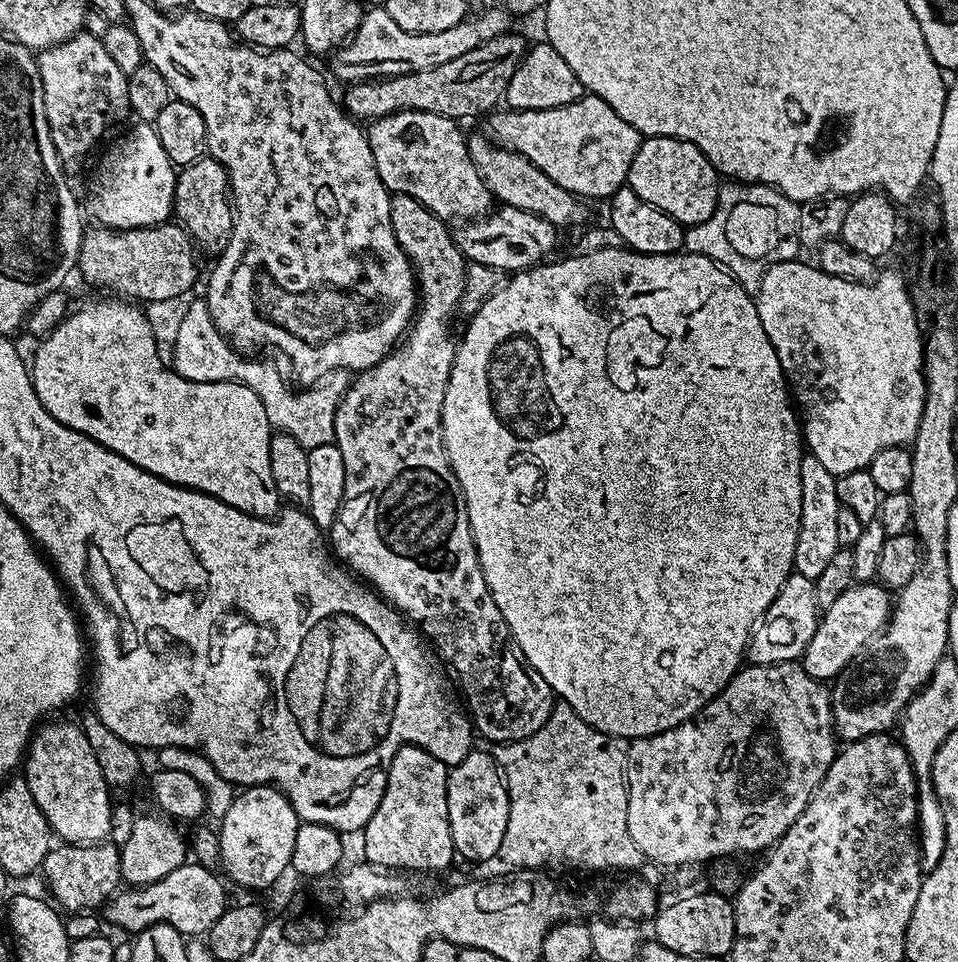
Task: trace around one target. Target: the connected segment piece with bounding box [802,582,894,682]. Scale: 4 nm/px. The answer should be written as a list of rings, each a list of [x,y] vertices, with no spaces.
[[[853,583],[846,594],[836,599],[834,606],[823,609],[820,625],[814,630],[814,638],[810,638],[802,657],[806,674],[821,682],[835,681],[883,632],[893,607],[894,600],[889,590],[879,583]]]

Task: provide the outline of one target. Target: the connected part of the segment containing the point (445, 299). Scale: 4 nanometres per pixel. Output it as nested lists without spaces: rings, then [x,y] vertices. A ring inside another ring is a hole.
[[[395,194],[392,196],[392,201],[390,202],[390,226],[394,230],[394,238],[398,242],[398,246],[407,254],[408,261],[412,263],[412,270],[416,274],[418,307],[414,319],[400,343],[383,360],[379,360],[375,366],[361,371],[357,375],[360,377],[356,381],[353,379],[349,383],[347,390],[344,391],[344,396],[340,400],[340,406],[336,411],[336,438],[334,443],[338,446],[338,450],[342,450],[342,462],[346,466],[346,490],[342,494],[342,506],[340,507],[338,518],[330,529],[330,548],[337,561],[347,565],[361,581],[371,585],[397,612],[403,614],[415,625],[421,637],[431,645],[435,655],[439,657],[443,667],[451,673],[454,680],[454,675],[456,675],[457,681],[455,680],[455,683],[458,685],[459,695],[462,697],[463,703],[470,713],[473,729],[479,735],[481,732],[486,739],[492,740],[491,743],[493,745],[509,744],[515,740],[530,738],[530,734],[534,734],[538,730],[542,730],[542,726],[546,726],[546,722],[552,713],[554,693],[552,687],[546,682],[546,678],[542,678],[542,674],[538,674],[538,670],[534,670],[534,666],[530,666],[526,654],[522,654],[518,642],[512,637],[512,631],[506,626],[506,618],[502,618],[502,610],[498,610],[498,602],[494,602],[492,591],[486,586],[486,578],[482,574],[482,566],[478,562],[478,550],[474,546],[474,534],[470,530],[470,518],[466,510],[462,486],[454,474],[452,463],[448,457],[448,451],[444,445],[442,412],[444,410],[446,390],[448,389],[452,367],[454,366],[457,345],[454,336],[452,340],[451,334],[448,333],[448,327],[452,324],[452,315],[454,317],[457,315],[460,306],[468,264],[465,261],[464,255],[460,252],[460,247],[455,242],[449,225],[445,221],[439,220],[430,210],[426,210],[426,206],[422,206],[422,202],[418,202],[406,194]]]

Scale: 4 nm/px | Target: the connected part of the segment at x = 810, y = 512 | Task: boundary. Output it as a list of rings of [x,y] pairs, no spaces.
[[[810,454],[802,458],[802,518],[798,530],[798,546],[794,546],[793,569],[802,578],[815,580],[822,570],[833,560],[834,554],[841,551],[838,542],[838,510],[841,508],[838,498],[836,477]]]

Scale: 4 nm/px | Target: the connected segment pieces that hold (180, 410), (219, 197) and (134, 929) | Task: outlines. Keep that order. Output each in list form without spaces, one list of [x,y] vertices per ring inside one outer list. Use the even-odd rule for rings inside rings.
[[[108,298],[112,300],[92,300],[80,309],[69,311],[64,321],[53,332],[47,333],[36,352],[36,357],[30,360],[32,385],[42,402],[42,406],[58,422],[62,422],[75,432],[88,436],[104,448],[109,448],[114,454],[126,458],[134,466],[154,474],[171,484],[179,484],[182,488],[192,488],[195,492],[204,492],[208,496],[226,502],[226,506],[236,508],[251,516],[268,518],[273,515],[272,506],[281,505],[280,495],[273,489],[274,474],[270,474],[270,442],[274,435],[272,423],[266,418],[266,406],[262,406],[262,398],[250,390],[245,384],[195,384],[182,378],[160,357],[160,348],[156,345],[156,332],[143,312],[143,307],[129,302],[124,298]]]
[[[205,158],[183,165],[176,173],[174,216],[201,249],[219,257],[228,249],[234,231],[228,172],[217,160]],[[204,247],[204,248],[203,248]]]
[[[185,862],[178,866],[178,870],[170,870],[170,874],[166,874],[166,878],[158,882],[125,887],[108,901],[108,920],[120,928],[125,928],[129,934],[141,932],[143,928],[155,924],[169,924],[186,938],[203,937],[210,930],[210,926],[214,926],[218,918],[222,918],[226,907],[225,881],[219,875],[216,877],[216,874],[213,869],[204,868],[197,862]]]

